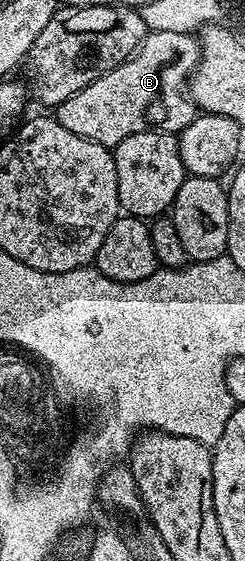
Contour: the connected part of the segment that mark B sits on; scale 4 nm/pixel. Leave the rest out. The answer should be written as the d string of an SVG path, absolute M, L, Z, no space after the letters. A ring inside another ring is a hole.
M149 32L127 61L55 106L54 116L66 131L109 147L147 129L178 135L198 115L190 96L190 78L199 61L200 47L192 33Z

